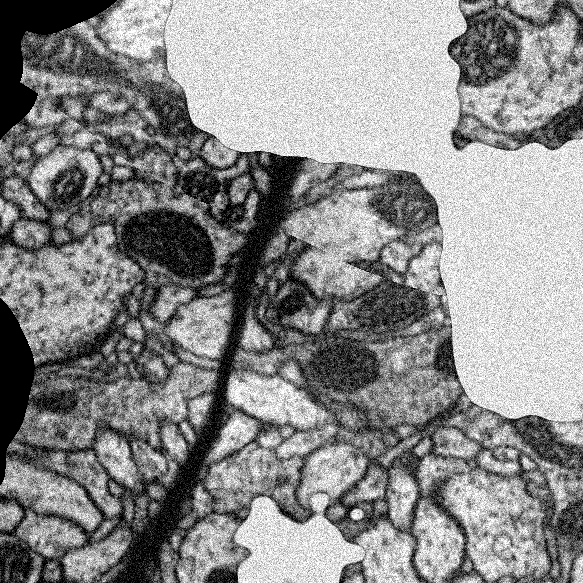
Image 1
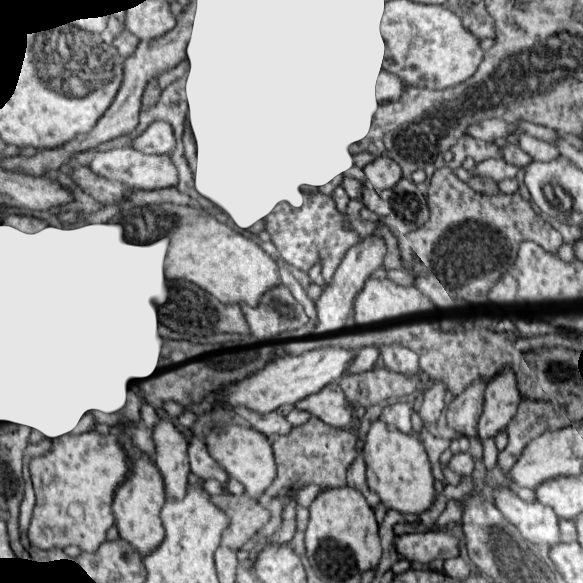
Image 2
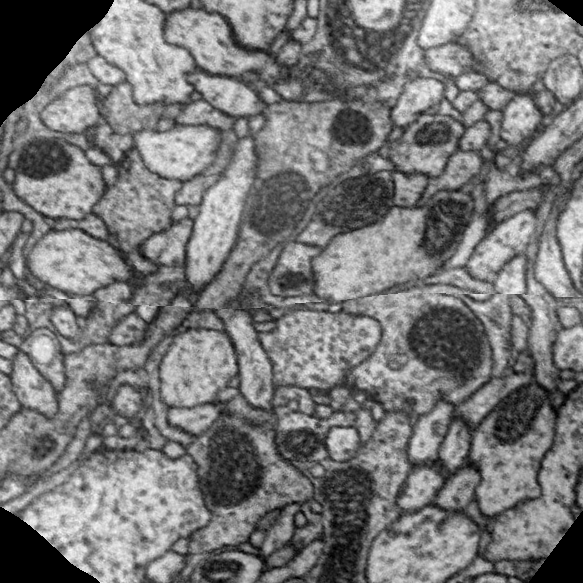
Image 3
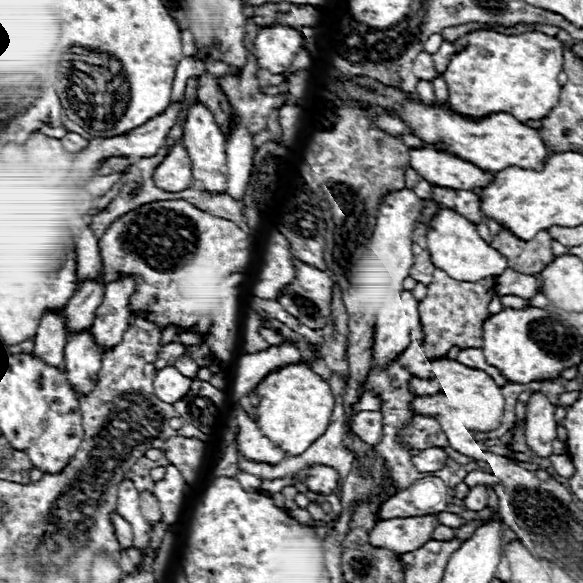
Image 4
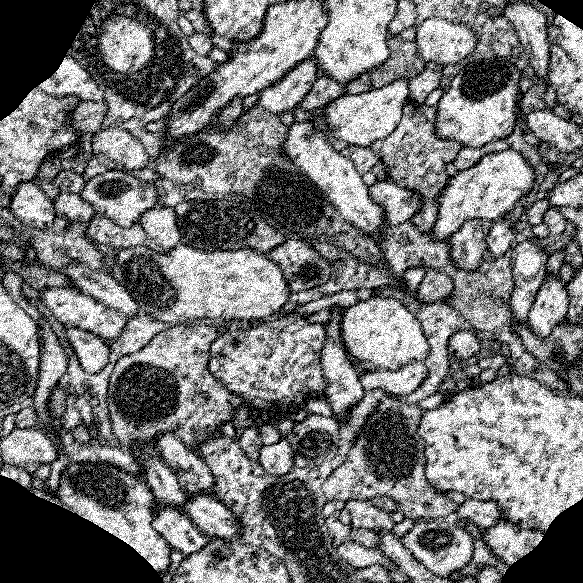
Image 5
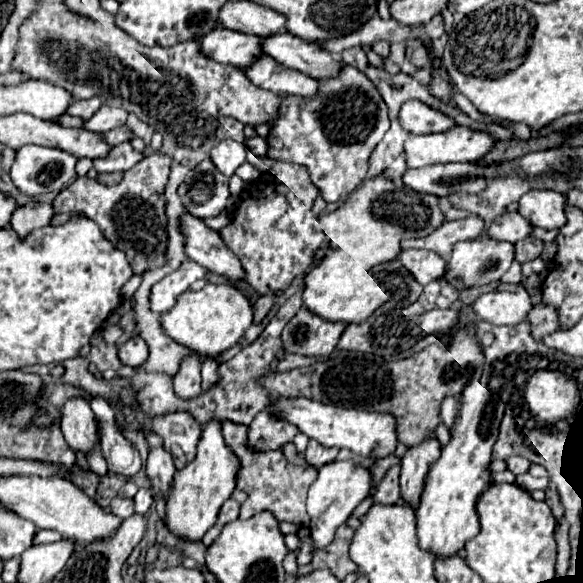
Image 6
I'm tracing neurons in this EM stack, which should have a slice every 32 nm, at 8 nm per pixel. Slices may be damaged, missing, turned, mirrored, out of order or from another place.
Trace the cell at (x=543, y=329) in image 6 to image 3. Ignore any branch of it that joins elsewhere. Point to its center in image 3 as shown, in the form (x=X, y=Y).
(x=453, y=59)

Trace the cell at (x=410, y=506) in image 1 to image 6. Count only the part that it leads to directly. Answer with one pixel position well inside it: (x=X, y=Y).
(x=414, y=468)

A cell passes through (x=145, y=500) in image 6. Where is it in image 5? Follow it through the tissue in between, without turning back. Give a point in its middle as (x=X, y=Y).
(x=535, y=213)

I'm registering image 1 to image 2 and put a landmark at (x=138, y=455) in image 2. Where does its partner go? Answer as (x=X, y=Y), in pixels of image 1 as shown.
(x=438, y=485)

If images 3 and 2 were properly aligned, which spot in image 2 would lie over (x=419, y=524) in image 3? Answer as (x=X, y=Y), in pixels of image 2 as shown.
(x=400, y=64)

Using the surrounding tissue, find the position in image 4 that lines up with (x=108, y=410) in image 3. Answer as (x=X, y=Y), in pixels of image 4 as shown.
(x=332, y=499)

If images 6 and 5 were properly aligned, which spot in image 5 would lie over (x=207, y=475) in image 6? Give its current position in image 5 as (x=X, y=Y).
(x=466, y=201)

